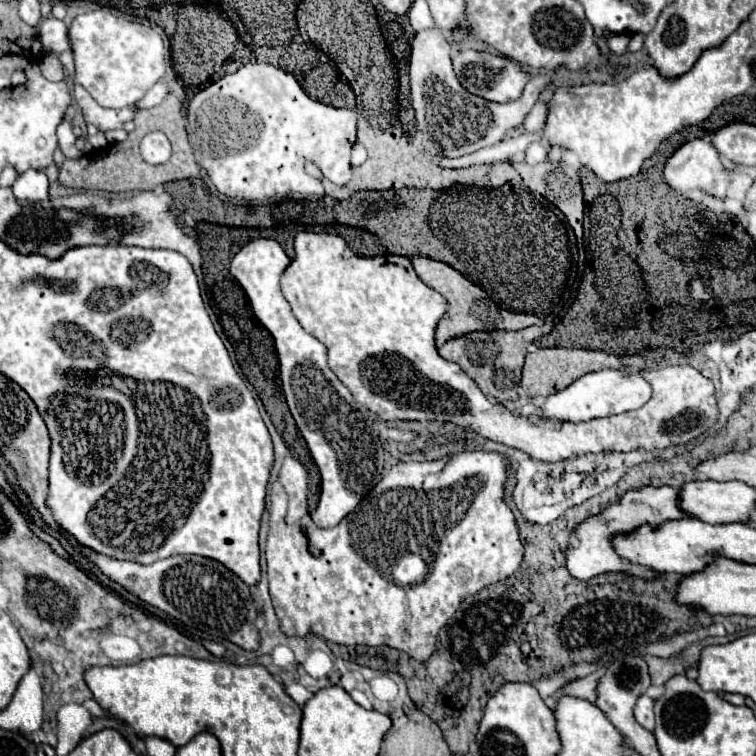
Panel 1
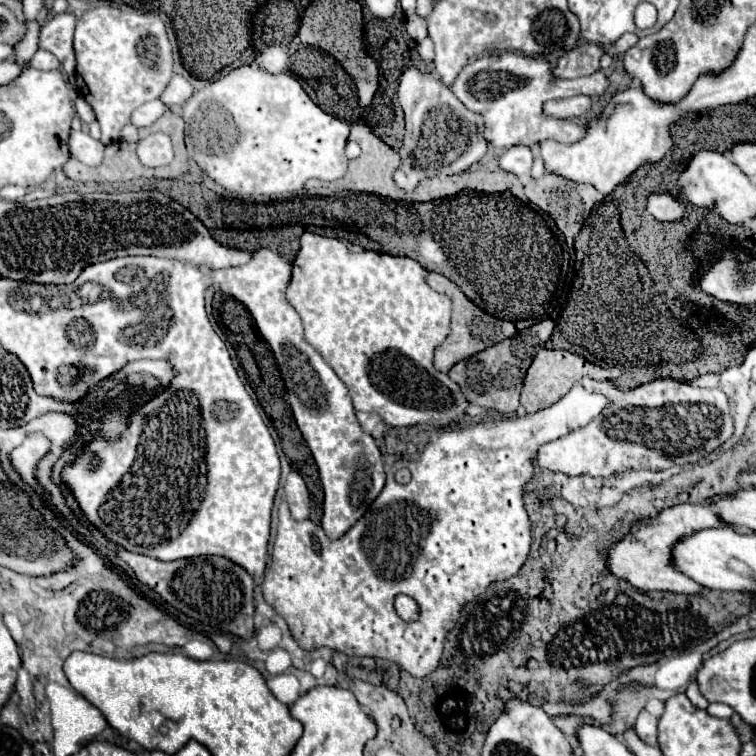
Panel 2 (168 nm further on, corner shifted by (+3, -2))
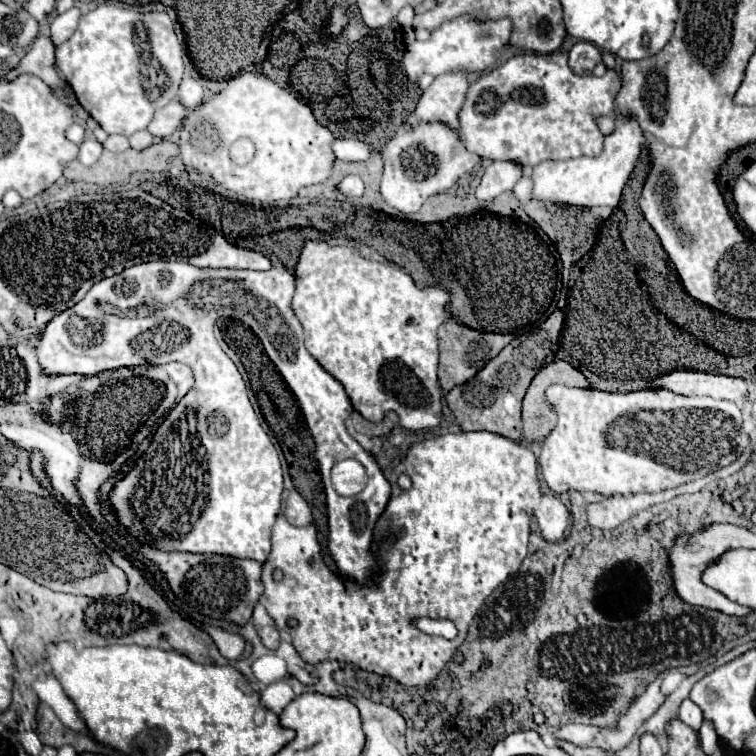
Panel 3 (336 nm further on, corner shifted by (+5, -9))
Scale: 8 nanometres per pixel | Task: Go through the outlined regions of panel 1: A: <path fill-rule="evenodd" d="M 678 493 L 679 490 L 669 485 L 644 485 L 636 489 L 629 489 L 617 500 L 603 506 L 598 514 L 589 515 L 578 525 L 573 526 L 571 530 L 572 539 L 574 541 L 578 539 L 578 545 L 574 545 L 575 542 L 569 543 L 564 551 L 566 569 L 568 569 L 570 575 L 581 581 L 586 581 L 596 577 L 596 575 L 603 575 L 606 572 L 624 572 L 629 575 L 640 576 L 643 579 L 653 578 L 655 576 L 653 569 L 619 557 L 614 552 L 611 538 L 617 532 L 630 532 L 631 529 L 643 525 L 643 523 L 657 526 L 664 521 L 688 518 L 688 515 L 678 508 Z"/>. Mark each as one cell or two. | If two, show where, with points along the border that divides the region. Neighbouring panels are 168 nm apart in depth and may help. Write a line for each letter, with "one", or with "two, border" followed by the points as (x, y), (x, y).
A: one

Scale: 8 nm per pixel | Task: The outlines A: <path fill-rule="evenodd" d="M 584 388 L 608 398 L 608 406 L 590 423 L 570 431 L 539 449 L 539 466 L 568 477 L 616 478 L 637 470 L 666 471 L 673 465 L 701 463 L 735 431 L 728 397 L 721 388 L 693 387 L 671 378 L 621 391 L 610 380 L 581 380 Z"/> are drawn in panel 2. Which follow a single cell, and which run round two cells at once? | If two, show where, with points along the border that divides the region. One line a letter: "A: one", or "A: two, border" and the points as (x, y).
A: one

